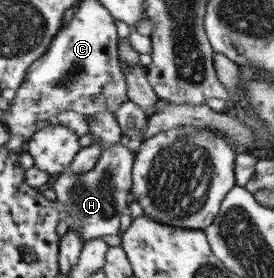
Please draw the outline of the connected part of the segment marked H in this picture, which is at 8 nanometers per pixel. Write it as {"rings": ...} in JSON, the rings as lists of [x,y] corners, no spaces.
{"rings":[[[116,143],[116,145],[110,146],[104,145],[104,153],[102,153],[99,163],[96,164],[92,171],[82,175],[72,175],[71,171],[67,171],[64,173],[68,174],[62,174],[56,180],[57,201],[64,207],[64,215],[68,216],[68,229],[76,230],[77,234],[81,234],[85,242],[106,236],[106,234],[120,237],[120,232],[122,232],[120,218],[122,218],[122,213],[127,212],[128,204],[132,198],[133,166],[136,161],[136,155],[137,153],[132,152],[123,143]]]}

